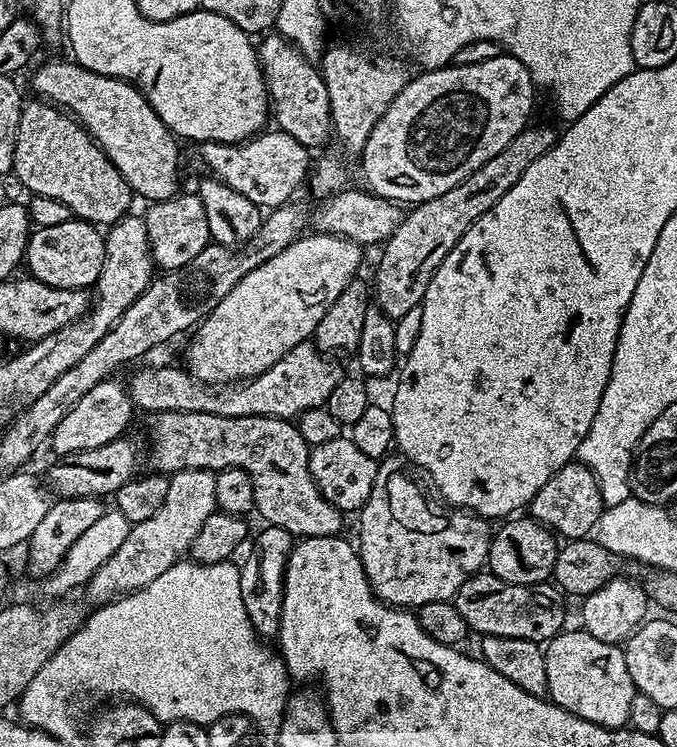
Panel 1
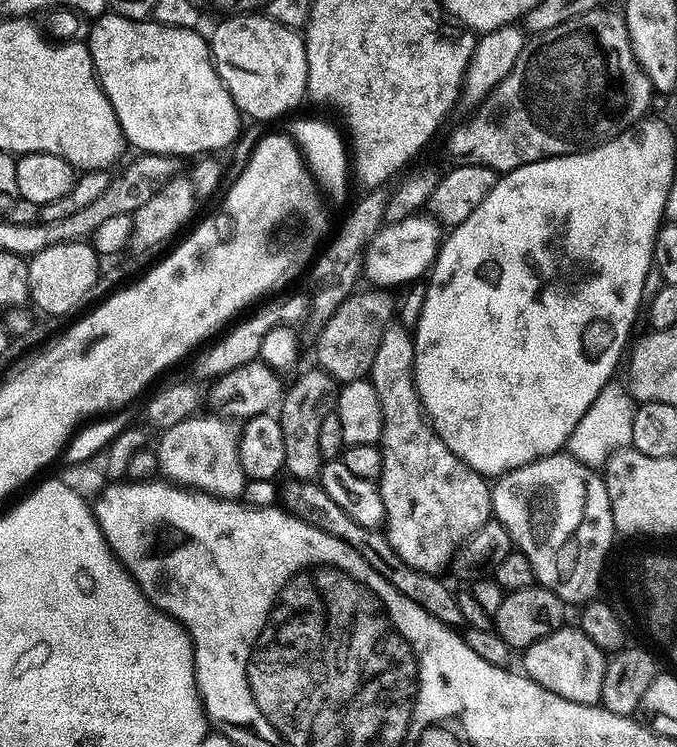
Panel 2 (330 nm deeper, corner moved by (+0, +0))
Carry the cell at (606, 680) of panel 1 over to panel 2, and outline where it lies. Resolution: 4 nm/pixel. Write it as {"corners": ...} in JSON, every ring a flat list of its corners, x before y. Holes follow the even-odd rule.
{"corners":[[562,626,546,638,523,649,523,675,531,678,539,688,550,690,570,702,600,704,606,653,579,627]]}

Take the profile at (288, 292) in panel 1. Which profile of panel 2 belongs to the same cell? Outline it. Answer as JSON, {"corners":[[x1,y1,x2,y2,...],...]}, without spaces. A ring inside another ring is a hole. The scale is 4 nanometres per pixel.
{"corners":[[424,214,408,216,405,220,385,223,364,251,363,279,380,290,390,290,394,284,408,284,431,269,442,243,442,232,435,220]]}

